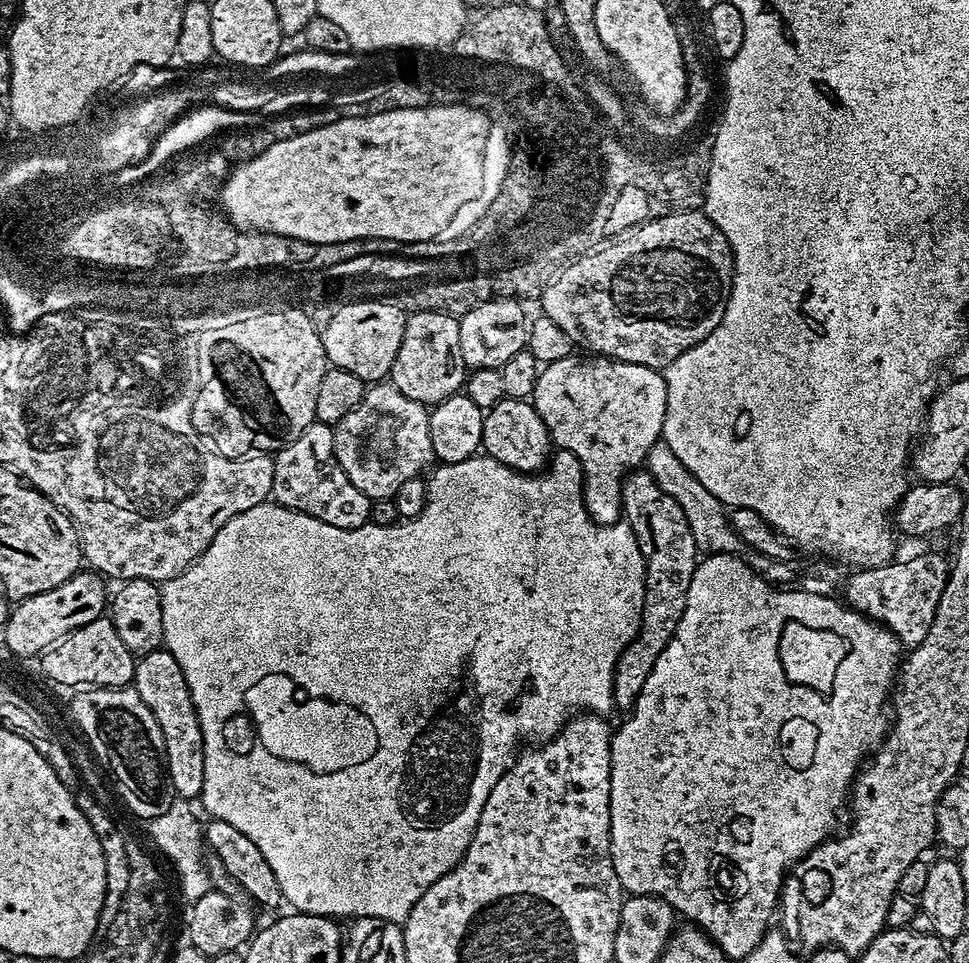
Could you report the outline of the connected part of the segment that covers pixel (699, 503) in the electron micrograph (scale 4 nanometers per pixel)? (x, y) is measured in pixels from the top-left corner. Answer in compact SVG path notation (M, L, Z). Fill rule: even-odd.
M662 438L657 440L654 446L650 446L648 458L646 461L646 470L658 482L678 506L682 506L682 514L686 514L686 522L690 522L690 534L694 534L694 542L701 553L711 554L714 552L731 552L733 554L741 551L742 545L738 534L732 529L732 522L729 513L726 511L726 505L716 496L716 493L706 490L686 466L682 466L678 454L670 450L670 446Z

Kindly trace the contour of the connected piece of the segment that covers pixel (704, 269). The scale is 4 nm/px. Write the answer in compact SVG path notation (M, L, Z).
M693 210L691 212L672 212L669 216L659 216L657 220L647 220L646 223L639 225L627 234L597 247L588 252L587 255L577 257L575 261L565 265L563 269L546 286L545 290L538 299L538 304L544 308L543 315L548 316L572 340L573 345L580 344L592 354L607 356L614 360L621 360L627 364L641 364L647 368L657 370L667 369L669 364L673 364L686 350L695 348L698 342L708 339L710 333L716 331L718 322L722 322L722 314L726 310L726 302L732 293L732 247L730 242L726 242L726 234L714 226L714 222L703 211Z

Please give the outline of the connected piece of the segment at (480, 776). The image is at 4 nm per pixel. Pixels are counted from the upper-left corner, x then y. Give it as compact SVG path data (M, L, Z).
M563 450L553 451L546 470L535 474L515 472L510 466L498 462L487 454L477 454L453 464L440 464L437 469L432 480L427 481L426 506L413 520L404 520L390 526L378 526L369 522L361 528L339 528L330 526L310 514L295 512L293 508L275 502L250 506L250 510L230 518L230 522L226 522L226 526L222 526L222 530L218 530L218 534L214 534L212 539L213 542L224 546L224 600L162 600L163 647L170 654L174 654L174 662L178 662L178 666L182 666L182 674L186 674L186 686L196 707L198 722L202 726L206 772L202 774L199 803L204 803L205 810L209 812L207 815L211 819L230 822L230 826L242 830L242 834L246 834L246 838L250 838L250 842L254 842L254 846L262 850L266 862L270 862L270 870L274 870L274 878L278 878L278 886L282 886L284 904L297 912L333 918L369 916L403 925L414 902L418 902L418 898L422 898L426 889L434 882L438 882L438 878L442 878L442 874L451 870L466 854L478 818L482 814L482 806L486 806L486 798L490 798L490 790L494 790L498 778L504 776L506 769L517 755L518 748L515 748L515 744L519 740L528 740L524 742L551 740L577 714L608 714L604 712L613 711L614 666L622 650L635 638L640 629L645 556L638 546L635 534L632 533L632 527L627 522L598 524L588 513L584 468L574 454Z

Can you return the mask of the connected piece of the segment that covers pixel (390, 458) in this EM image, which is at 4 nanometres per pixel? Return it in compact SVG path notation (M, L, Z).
M376 382L365 391L364 397L358 402L358 406L354 410L350 410L350 414L346 414L346 418L342 418L334 425L334 454L338 458L338 462L342 466L342 470L346 474L346 478L350 478L350 482L354 482L354 486L358 486L358 490L362 490L362 494L366 494L369 500L387 500L395 497L398 486L410 482L410 478L420 476L423 468L428 463L433 463L434 457L432 447L430 446L430 422L428 421L429 409L425 405L414 402L414 398L406 398L406 394L402 394L402 390L398 390L391 382Z

